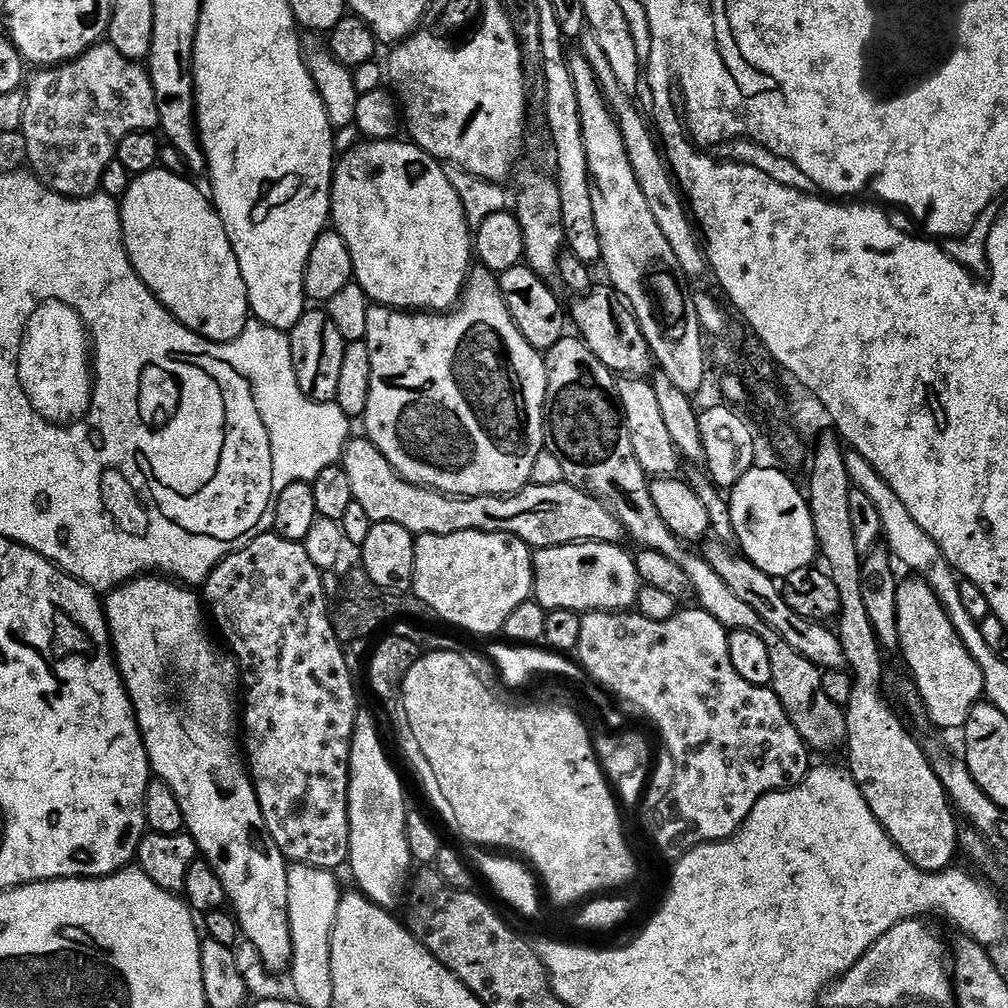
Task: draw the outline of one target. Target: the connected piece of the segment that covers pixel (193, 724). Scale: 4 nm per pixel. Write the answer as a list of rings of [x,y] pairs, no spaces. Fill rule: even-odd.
[[[141,574],[136,579],[120,585],[119,588],[113,588],[111,592],[107,593],[106,599],[103,601],[104,617],[108,619],[112,647],[116,653],[116,664],[120,668],[120,676],[124,679],[124,685],[128,687],[128,696],[136,710],[136,721],[140,726],[140,733],[148,751],[148,763],[152,765],[153,773],[159,779],[165,780],[170,786],[170,790],[174,790],[174,794],[182,806],[188,835],[195,838],[197,849],[202,853],[203,859],[212,863],[212,869],[218,874],[218,878],[222,878],[222,886],[230,898],[230,908],[239,923],[239,931],[242,933],[243,939],[248,939],[256,947],[261,962],[270,971],[287,973],[292,962],[292,927],[288,917],[290,864],[268,833],[268,827],[259,806],[259,798],[256,797],[256,785],[252,782],[249,767],[242,755],[242,673],[240,665],[231,651],[214,635],[201,597],[197,593],[196,597],[192,592],[195,591],[191,587],[185,586],[175,579],[165,578],[160,574]],[[224,844],[228,844],[228,852],[236,852],[236,856],[212,856],[212,852],[224,852]]]

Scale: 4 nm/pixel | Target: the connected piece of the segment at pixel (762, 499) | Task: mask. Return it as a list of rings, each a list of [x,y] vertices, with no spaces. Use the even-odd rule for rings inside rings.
[[[773,466],[771,468],[757,468],[752,467],[745,474],[741,480],[734,485],[730,489],[730,495],[728,496],[728,505],[730,506],[730,518],[734,518],[734,530],[736,531],[736,542],[739,548],[739,551],[746,557],[747,560],[754,566],[758,566],[758,570],[762,570],[768,576],[773,578],[783,578],[789,576],[790,574],[794,574],[794,570],[802,570],[803,568],[813,567],[817,563],[818,560],[818,547],[815,536],[815,528],[814,528],[814,518],[811,514],[811,506],[809,501],[806,499],[805,493],[799,492],[796,489],[796,484],[791,480],[790,477],[787,476],[784,472],[779,472],[779,467]]]

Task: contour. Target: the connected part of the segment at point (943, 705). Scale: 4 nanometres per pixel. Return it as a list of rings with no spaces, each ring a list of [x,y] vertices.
[[[908,578],[897,586],[897,626],[900,649],[912,671],[914,681],[924,703],[927,718],[940,728],[963,729],[970,718],[970,710],[981,703],[984,695],[982,670],[966,650],[962,638],[954,630],[942,602],[925,580]]]

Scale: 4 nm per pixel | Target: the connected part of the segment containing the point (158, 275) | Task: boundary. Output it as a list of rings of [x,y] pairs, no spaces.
[[[158,166],[154,170],[144,172],[141,176],[133,179],[130,190],[126,190],[126,194],[119,201],[120,217],[122,218],[122,234],[124,235],[124,245],[128,251],[130,262],[134,266],[134,270],[142,278],[142,282],[146,282],[146,286],[155,294],[160,301],[164,303],[164,307],[176,317],[179,323],[188,327],[189,332],[196,332],[200,336],[213,340],[216,344],[229,344],[231,340],[237,340],[243,332],[243,328],[248,325],[250,319],[250,309],[248,306],[248,291],[246,290],[246,282],[242,278],[242,270],[238,266],[238,258],[232,249],[230,238],[224,229],[224,223],[209,197],[196,184],[191,184],[187,180],[187,175],[179,176],[176,172],[167,172],[164,166]]]

